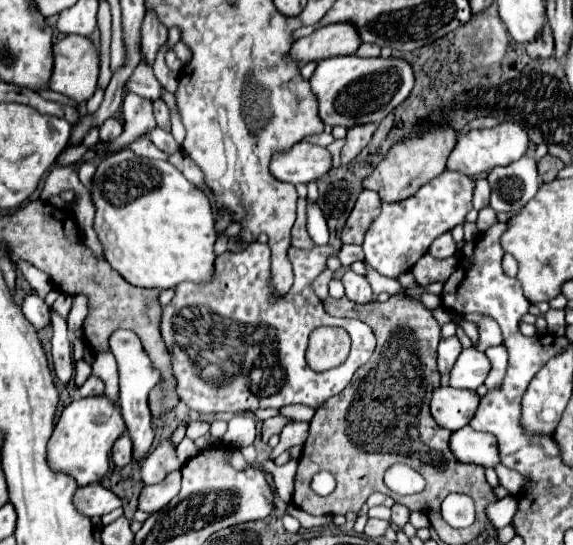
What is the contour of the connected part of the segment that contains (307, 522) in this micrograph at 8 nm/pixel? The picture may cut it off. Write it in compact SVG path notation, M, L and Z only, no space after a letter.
M293 502L287 506L287 514L297 518L301 522L303 528L313 528L313 526L329 526L333 522L333 516L311 516L311 514L305 514L301 508L293 506Z

